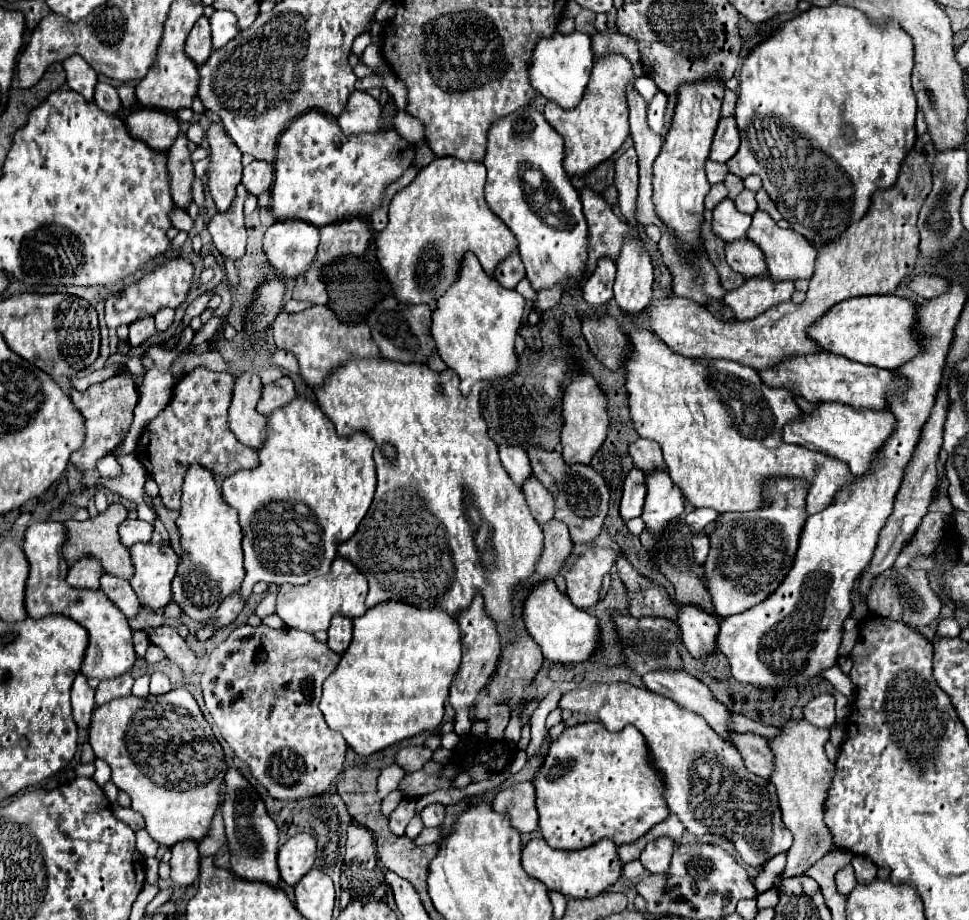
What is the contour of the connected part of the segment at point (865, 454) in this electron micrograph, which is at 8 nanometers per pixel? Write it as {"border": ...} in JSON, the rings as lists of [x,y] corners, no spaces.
{"border":[[[823,402],[813,412],[805,412],[797,420],[787,422],[783,428],[783,442],[829,454],[845,462],[853,476],[863,476],[871,468],[871,454],[883,446],[893,428],[895,416],[889,410],[857,410],[841,402]]]}

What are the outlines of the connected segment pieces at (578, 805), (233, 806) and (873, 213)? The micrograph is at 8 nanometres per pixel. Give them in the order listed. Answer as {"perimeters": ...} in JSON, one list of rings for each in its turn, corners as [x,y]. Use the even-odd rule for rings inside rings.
{"perimeters":[[[[583,722],[565,728],[561,736],[551,742],[549,754],[535,776],[537,812],[543,840],[549,842],[551,848],[561,850],[581,850],[601,838],[611,838],[617,846],[621,846],[635,842],[655,824],[665,820],[669,816],[669,808],[661,796],[663,786],[647,760],[645,738],[635,726],[625,726],[621,732],[609,732],[601,722]]],[[[229,768],[223,782],[225,782],[225,792],[223,792],[221,810],[225,820],[225,834],[231,852],[233,872],[245,880],[259,880],[271,886],[279,886],[281,878],[277,870],[277,840],[279,840],[277,824],[267,814],[259,792],[253,788],[253,784],[249,784],[243,778],[243,774],[237,768]]],[[[911,148],[911,152],[907,154],[907,160],[903,160],[897,182],[887,188],[887,190],[877,190],[871,196],[871,206],[867,210],[867,214],[859,220],[853,222],[847,230],[843,230],[843,234],[839,234],[839,238],[835,238],[835,242],[825,242],[819,252],[817,252],[817,262],[815,262],[815,274],[809,282],[809,290],[807,290],[807,298],[801,304],[793,304],[793,302],[783,302],[777,304],[773,308],[769,308],[767,312],[763,312],[761,316],[753,318],[753,320],[745,320],[745,322],[723,322],[719,318],[715,318],[707,308],[703,308],[701,304],[689,300],[689,298],[681,298],[681,296],[661,296],[659,300],[655,300],[647,312],[649,312],[649,320],[651,320],[651,330],[667,344],[671,346],[673,352],[679,352],[681,356],[689,356],[689,358],[727,358],[733,362],[739,362],[743,366],[751,366],[755,370],[773,366],[775,362],[781,362],[787,356],[797,356],[797,354],[811,354],[817,352],[819,346],[807,338],[807,328],[819,318],[819,314],[823,316],[831,306],[853,298],[853,296],[869,296],[869,294],[887,294],[893,292],[903,280],[909,278],[909,274],[913,274],[915,268],[915,258],[919,254],[919,230],[917,230],[917,214],[921,210],[921,204],[925,202],[925,196],[931,190],[931,168],[927,164],[927,158],[923,152],[917,152],[915,148]]]]}

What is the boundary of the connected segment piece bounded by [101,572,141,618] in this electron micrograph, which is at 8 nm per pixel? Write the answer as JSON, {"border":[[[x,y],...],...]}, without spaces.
{"border":[[[103,572],[103,576],[101,576],[101,590],[105,592],[105,596],[107,596],[127,618],[133,618],[133,616],[137,614],[137,610],[141,608],[135,592],[131,590],[131,584],[129,584],[127,580],[123,580],[123,578],[115,578],[115,576]]]}

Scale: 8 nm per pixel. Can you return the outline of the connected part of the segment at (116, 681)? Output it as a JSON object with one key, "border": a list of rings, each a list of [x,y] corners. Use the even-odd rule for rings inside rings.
{"border":[[[123,674],[121,678],[111,678],[111,680],[107,680],[107,682],[101,682],[101,684],[97,686],[97,694],[95,694],[97,706],[107,704],[107,702],[111,702],[113,698],[131,694],[131,686],[133,686],[131,674]]]}

